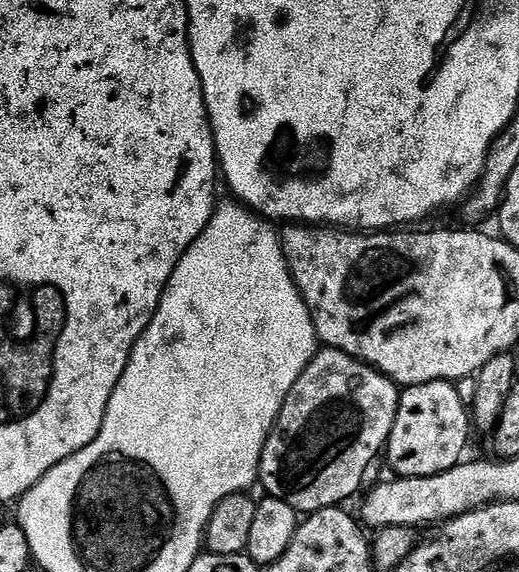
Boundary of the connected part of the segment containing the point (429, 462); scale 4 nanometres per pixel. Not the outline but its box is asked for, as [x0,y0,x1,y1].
[384,379,472,478]

